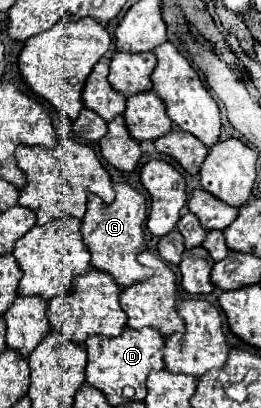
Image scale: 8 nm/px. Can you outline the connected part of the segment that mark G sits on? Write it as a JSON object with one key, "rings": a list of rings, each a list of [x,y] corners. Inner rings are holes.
{"rings":[[[114,184],[114,190],[116,200],[108,206],[98,196],[88,196],[88,210],[82,218],[82,240],[92,254],[90,264],[96,270],[108,272],[120,288],[128,288],[128,284],[136,284],[152,276],[150,268],[136,262],[138,252],[146,248],[142,232],[142,224],[146,220],[146,198],[128,184]]]}

